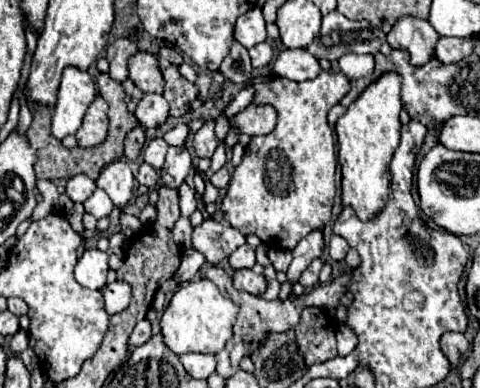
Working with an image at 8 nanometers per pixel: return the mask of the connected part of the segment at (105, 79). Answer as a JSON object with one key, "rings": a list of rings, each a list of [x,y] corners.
{"rings":[[[100,75],[98,77],[98,93],[108,99],[108,105],[110,105],[110,111],[108,111],[108,119],[110,119],[110,127],[108,127],[108,137],[102,145],[96,145],[94,149],[82,149],[82,147],[76,147],[76,149],[66,149],[62,145],[62,141],[58,141],[52,133],[50,133],[50,109],[42,107],[40,103],[34,103],[30,101],[30,111],[34,115],[34,121],[30,125],[30,139],[32,139],[32,145],[36,147],[38,151],[38,161],[36,161],[36,177],[38,179],[50,179],[50,181],[58,181],[58,179],[70,179],[74,175],[86,175],[90,179],[98,179],[100,171],[104,165],[112,163],[112,161],[118,161],[124,157],[124,149],[122,149],[122,143],[124,143],[124,137],[128,131],[132,131],[136,125],[138,125],[138,119],[128,113],[128,107],[126,107],[126,93],[124,93],[124,87],[116,81],[110,79],[110,75]]]}

